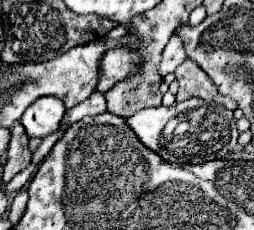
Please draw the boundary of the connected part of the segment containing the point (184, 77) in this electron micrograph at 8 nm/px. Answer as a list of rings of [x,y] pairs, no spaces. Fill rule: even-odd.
[[[184,59],[184,63],[178,65],[176,79],[180,83],[180,89],[176,93],[176,101],[184,101],[188,97],[200,97],[204,101],[222,103],[226,109],[232,109],[232,111],[238,107],[230,97],[224,97],[216,91],[214,83],[210,83],[208,75],[192,59]]]

